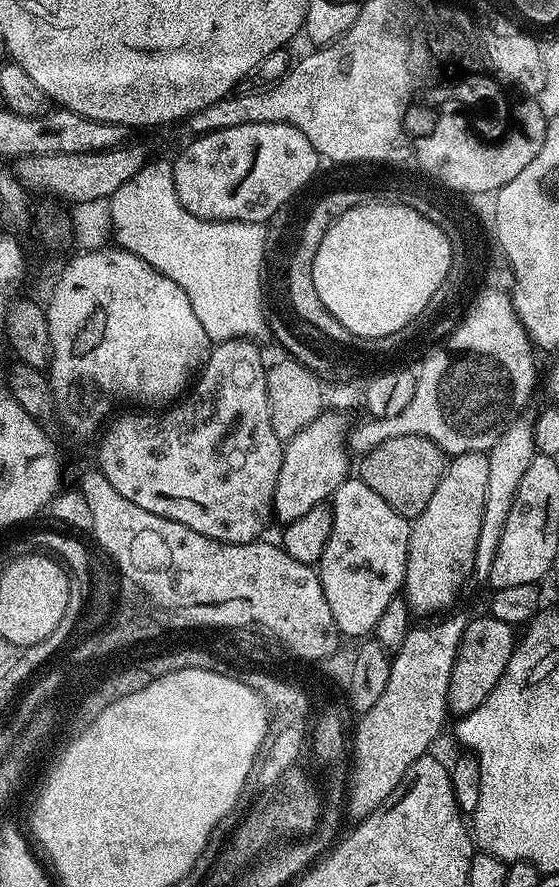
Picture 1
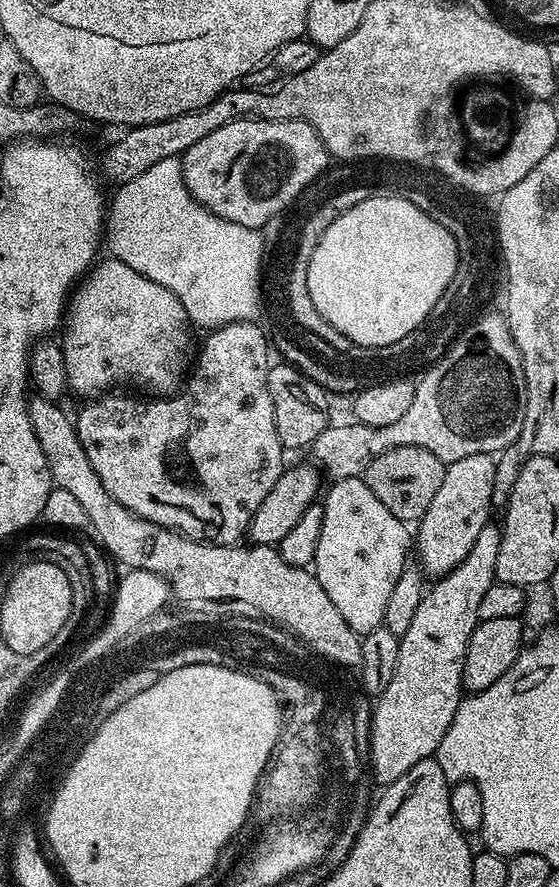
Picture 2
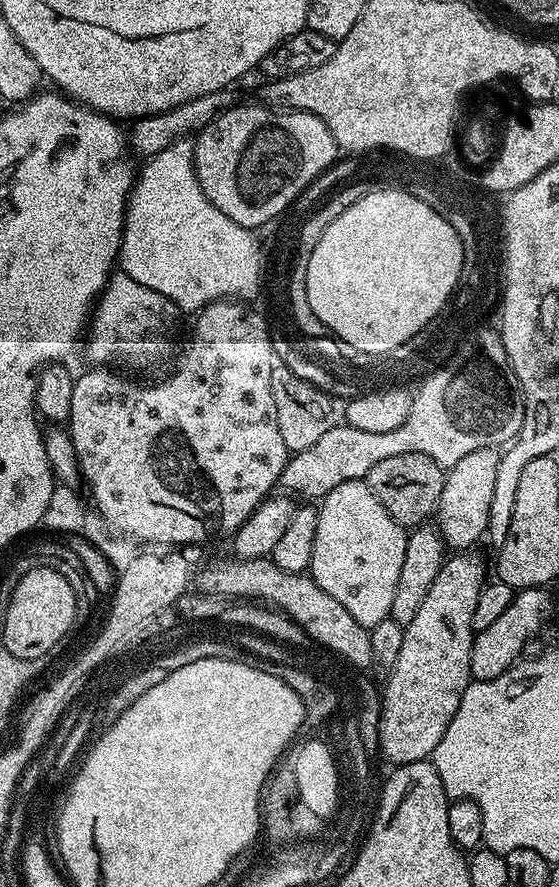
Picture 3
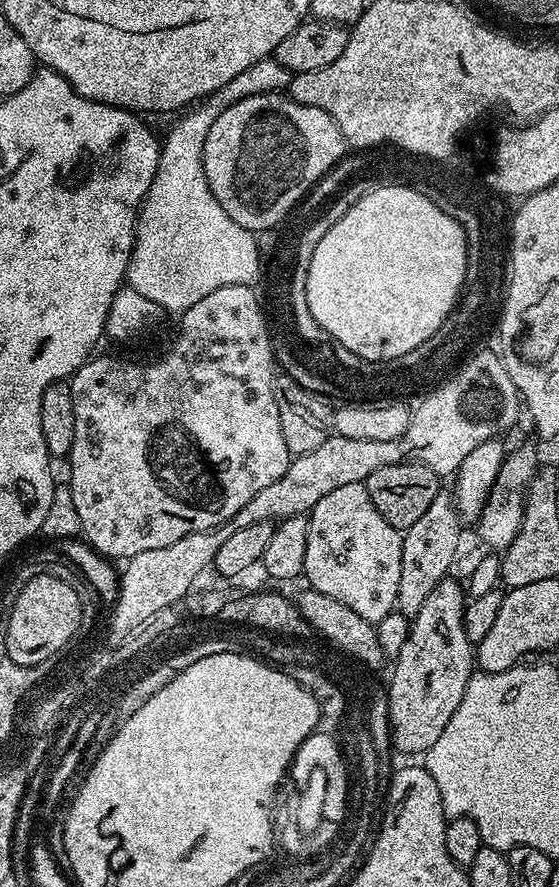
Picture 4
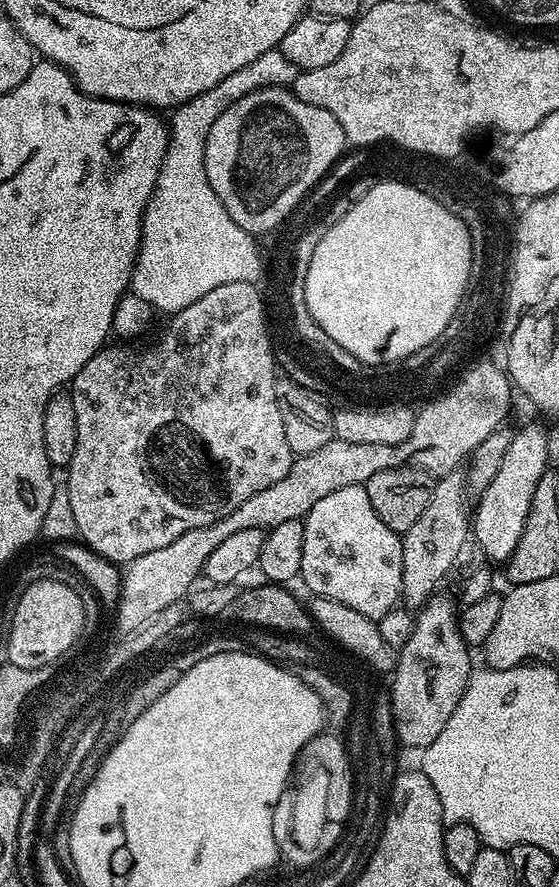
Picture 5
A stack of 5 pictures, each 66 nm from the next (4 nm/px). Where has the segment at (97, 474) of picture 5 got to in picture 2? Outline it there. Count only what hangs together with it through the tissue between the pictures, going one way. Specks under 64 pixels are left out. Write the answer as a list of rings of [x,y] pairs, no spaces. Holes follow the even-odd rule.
[[[236,324],[236,328],[224,328],[224,332],[218,328],[211,329],[207,333],[204,345],[200,348],[200,357],[196,360],[196,369],[191,369],[186,383],[175,394],[167,398],[152,398],[147,404],[144,400],[135,400],[132,396],[112,396],[114,394],[100,394],[89,399],[88,404],[80,413],[75,413],[74,423],[76,433],[82,442],[82,450],[86,450],[86,458],[90,458],[90,466],[94,466],[94,474],[102,482],[102,486],[117,500],[126,506],[134,514],[146,518],[163,528],[170,528],[181,536],[189,536],[191,540],[203,540],[209,544],[234,544],[239,545],[240,539],[245,539],[250,522],[262,506],[266,494],[278,482],[280,475],[286,467],[286,450],[278,438],[278,430],[274,426],[274,402],[270,402],[270,390],[268,389],[268,348],[270,352],[270,340],[267,335],[257,328],[248,328],[248,324]]]

